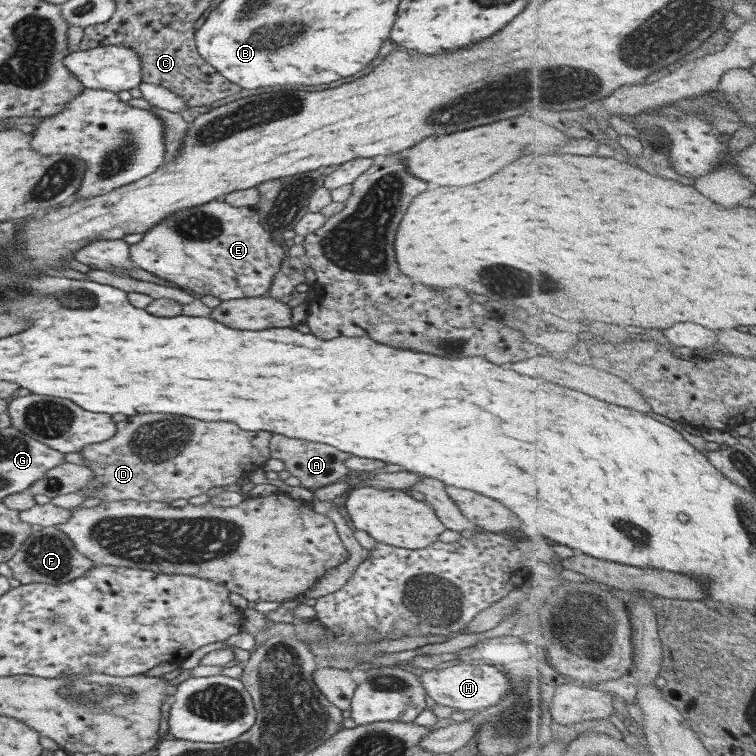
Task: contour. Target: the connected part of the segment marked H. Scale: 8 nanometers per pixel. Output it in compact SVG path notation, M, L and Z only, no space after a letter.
M453 663L448 665L442 665L439 670L429 670L425 671L421 676L420 680L422 687L424 688L427 696L433 699L434 703L437 705L443 705L454 710L481 710L481 708L489 708L493 704L497 704L505 692L509 690L509 680L503 672L499 672L499 669L495 666L487 666L487 663L477 666L477 664L457 664L455 666Z

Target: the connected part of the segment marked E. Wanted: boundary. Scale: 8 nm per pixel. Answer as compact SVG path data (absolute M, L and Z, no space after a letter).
M211 200L193 208L175 212L157 228L147 228L141 240L129 246L129 260L133 266L151 272L177 285L199 294L215 296L220 301L265 295L275 273L287 254L282 243L275 243L273 237L259 223L252 207L233 207L223 200Z

